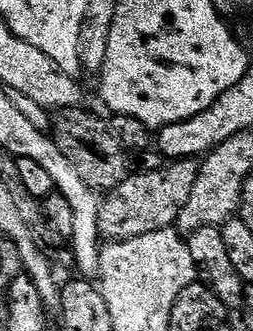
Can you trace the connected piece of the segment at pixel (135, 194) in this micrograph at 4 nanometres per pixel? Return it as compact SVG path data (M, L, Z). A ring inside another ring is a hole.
M196 160L169 161L157 171L126 177L119 187L108 190L101 197L99 229L106 240L125 240L150 234L151 231L172 228L191 199L191 190L201 170Z

